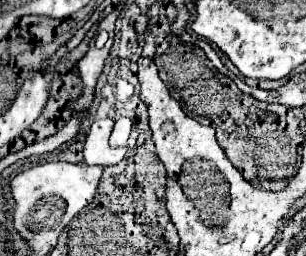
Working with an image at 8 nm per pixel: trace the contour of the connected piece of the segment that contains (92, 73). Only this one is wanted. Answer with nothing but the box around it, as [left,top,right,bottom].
[75,38,109,114]

